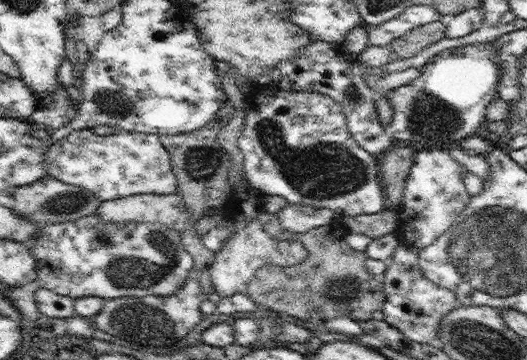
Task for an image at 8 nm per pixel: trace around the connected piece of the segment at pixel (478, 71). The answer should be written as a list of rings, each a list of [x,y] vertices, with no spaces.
[[[478,42],[457,49],[448,49],[434,55],[421,70],[421,75],[406,86],[394,88],[390,93],[390,102],[394,111],[388,129],[397,140],[415,141],[430,148],[448,150],[460,146],[461,139],[474,135],[479,125],[485,122],[487,106],[499,98],[499,87],[502,69],[498,60],[498,49],[493,42]]]

